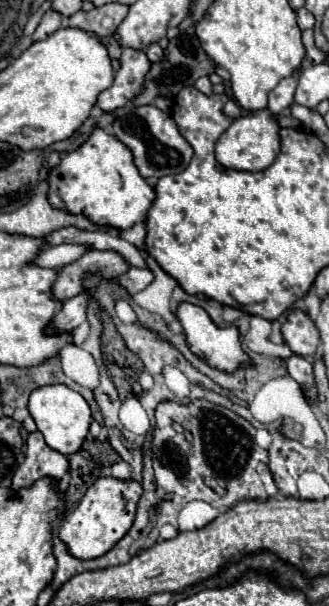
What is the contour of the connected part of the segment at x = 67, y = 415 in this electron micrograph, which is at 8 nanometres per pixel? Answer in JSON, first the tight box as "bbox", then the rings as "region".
{"bbox":[28,385,92,455],"region":[[[66,385],[40,387],[40,389],[32,391],[28,411],[38,425],[38,431],[44,435],[48,447],[52,447],[54,451],[58,451],[62,455],[72,455],[72,453],[80,451],[80,447],[88,435],[90,423],[92,423],[90,407],[80,393],[76,393],[74,389],[70,389]]]}

